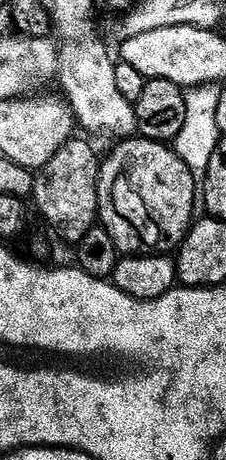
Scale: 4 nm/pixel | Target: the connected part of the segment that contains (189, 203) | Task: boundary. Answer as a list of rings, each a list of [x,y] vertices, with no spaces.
[[[140,137],[138,141],[130,143],[131,154],[135,154],[135,166],[131,166],[131,178],[135,178],[135,186],[139,186],[139,190],[143,190],[143,202],[147,202],[147,210],[151,210],[150,214],[146,216],[146,221],[155,225],[149,228],[147,226],[142,231],[143,238],[146,245],[151,248],[158,242],[164,242],[165,245],[172,246],[172,248],[178,247],[193,226],[191,217],[195,214],[195,202],[197,206],[197,183],[190,168],[178,158],[170,145],[150,142],[147,137]]]

